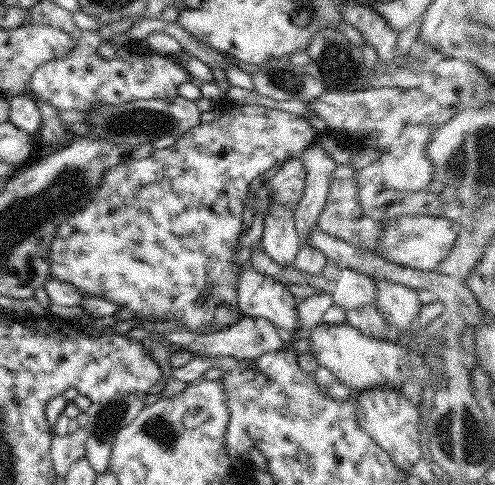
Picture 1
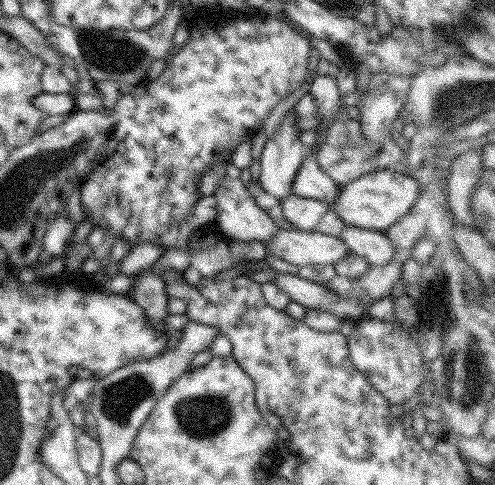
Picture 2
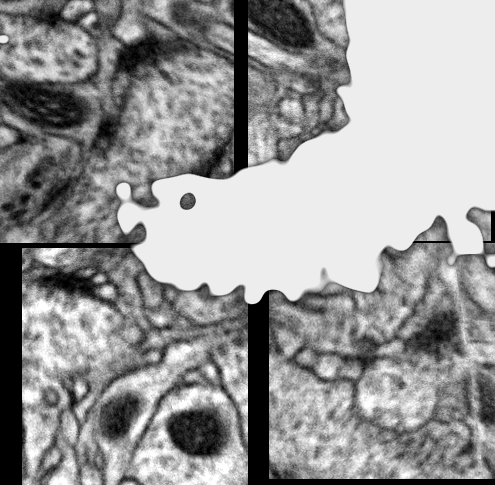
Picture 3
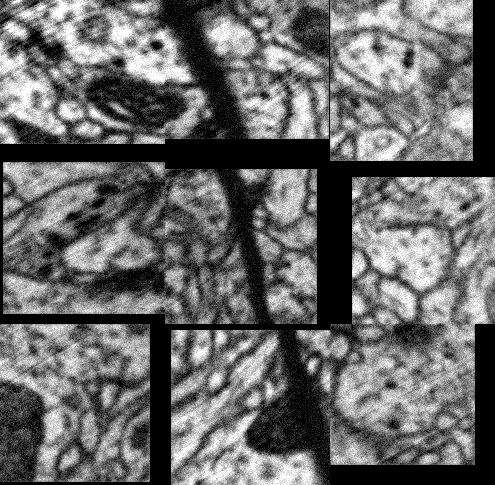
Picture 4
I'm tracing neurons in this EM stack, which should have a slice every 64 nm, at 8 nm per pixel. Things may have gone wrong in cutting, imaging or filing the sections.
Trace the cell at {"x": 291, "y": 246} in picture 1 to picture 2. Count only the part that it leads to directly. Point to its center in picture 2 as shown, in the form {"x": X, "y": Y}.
{"x": 282, "y": 158}

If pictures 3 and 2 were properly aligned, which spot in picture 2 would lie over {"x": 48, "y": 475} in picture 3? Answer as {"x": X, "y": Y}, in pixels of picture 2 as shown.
{"x": 43, "y": 440}

